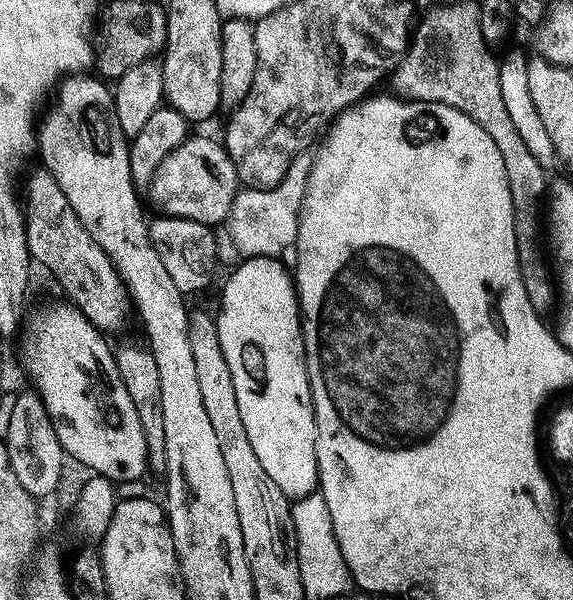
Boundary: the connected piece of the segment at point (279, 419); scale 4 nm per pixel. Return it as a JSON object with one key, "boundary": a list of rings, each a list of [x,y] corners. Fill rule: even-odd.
{"boundary":[[[246,258],[242,265],[231,274],[222,288],[222,301],[218,304],[218,332],[220,350],[223,352],[226,369],[232,382],[232,390],[236,398],[236,406],[240,408],[240,422],[244,422],[244,431],[248,434],[248,442],[252,450],[256,450],[256,458],[260,466],[264,466],[264,474],[276,482],[278,489],[288,498],[306,498],[310,491],[318,488],[318,463],[316,462],[316,422],[314,421],[314,407],[310,397],[308,386],[308,374],[306,373],[306,355],[304,354],[304,342],[302,341],[302,318],[298,310],[298,294],[291,269],[281,264],[279,260],[270,258]]]}

